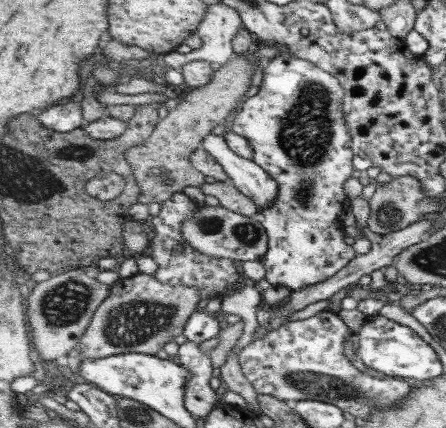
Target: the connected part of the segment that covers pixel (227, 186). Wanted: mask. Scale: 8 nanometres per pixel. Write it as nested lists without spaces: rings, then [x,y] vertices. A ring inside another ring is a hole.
[[[230,181],[206,183],[201,190],[204,194],[216,197],[227,209],[232,209],[241,215],[252,217],[260,211],[258,205],[254,203],[254,199],[246,196]]]

